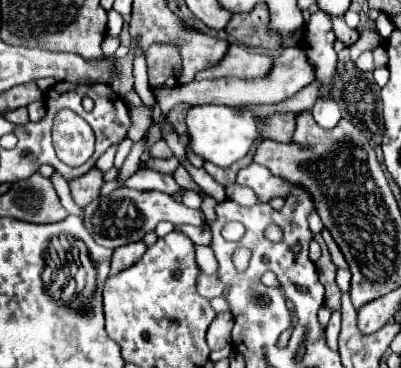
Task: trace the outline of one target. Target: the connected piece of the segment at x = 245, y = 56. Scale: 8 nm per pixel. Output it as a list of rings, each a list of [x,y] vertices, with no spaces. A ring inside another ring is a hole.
[[[231,46],[227,56],[213,68],[201,70],[195,74],[195,80],[207,78],[241,78],[241,80],[255,80],[267,76],[273,68],[273,58],[265,54],[251,52],[247,46]]]

